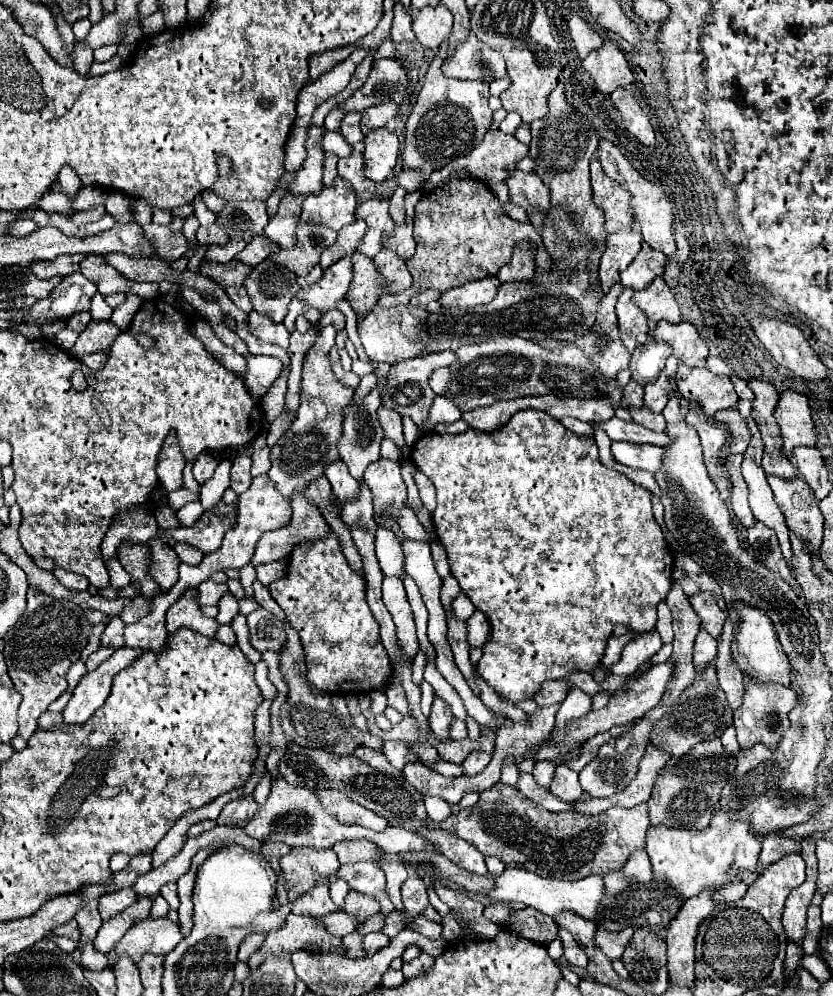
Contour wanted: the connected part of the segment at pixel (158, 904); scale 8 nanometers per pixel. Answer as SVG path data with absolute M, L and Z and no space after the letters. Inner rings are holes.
M157 897L157 899L153 901L151 911L149 911L149 919L161 919L161 917L167 917L167 913L169 913L167 901L165 901L163 897Z

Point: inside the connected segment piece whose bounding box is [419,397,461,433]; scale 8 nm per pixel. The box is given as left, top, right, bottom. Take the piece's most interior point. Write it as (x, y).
(444, 410)

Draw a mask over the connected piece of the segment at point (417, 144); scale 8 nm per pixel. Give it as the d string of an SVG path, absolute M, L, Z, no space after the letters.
M447 41L441 43L435 59L431 61L417 103L405 125L403 167L421 169L425 181L434 171L443 169L449 161L459 159L471 153L475 147L479 147L493 123L493 111L487 105L489 85L483 81L447 79L441 71L445 59L447 59Z

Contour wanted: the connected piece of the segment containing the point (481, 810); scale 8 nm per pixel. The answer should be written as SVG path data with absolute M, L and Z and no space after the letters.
M495 785L483 791L479 803L471 809L461 809L441 825L429 821L429 827L441 827L475 843L483 855L495 855L507 865L527 869L541 877L575 881L587 875L607 875L619 871L635 849L645 847L645 833L649 827L647 803L625 809L611 807L601 815L589 813L551 813L523 797L523 793L509 785Z

